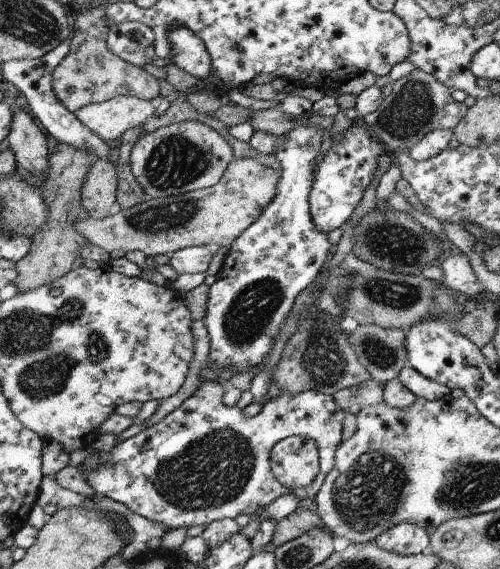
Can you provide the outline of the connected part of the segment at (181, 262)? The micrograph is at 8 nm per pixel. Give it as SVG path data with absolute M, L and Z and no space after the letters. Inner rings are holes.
M206 245L184 247L168 255L168 262L177 276L183 273L203 273L214 250L214 247Z

